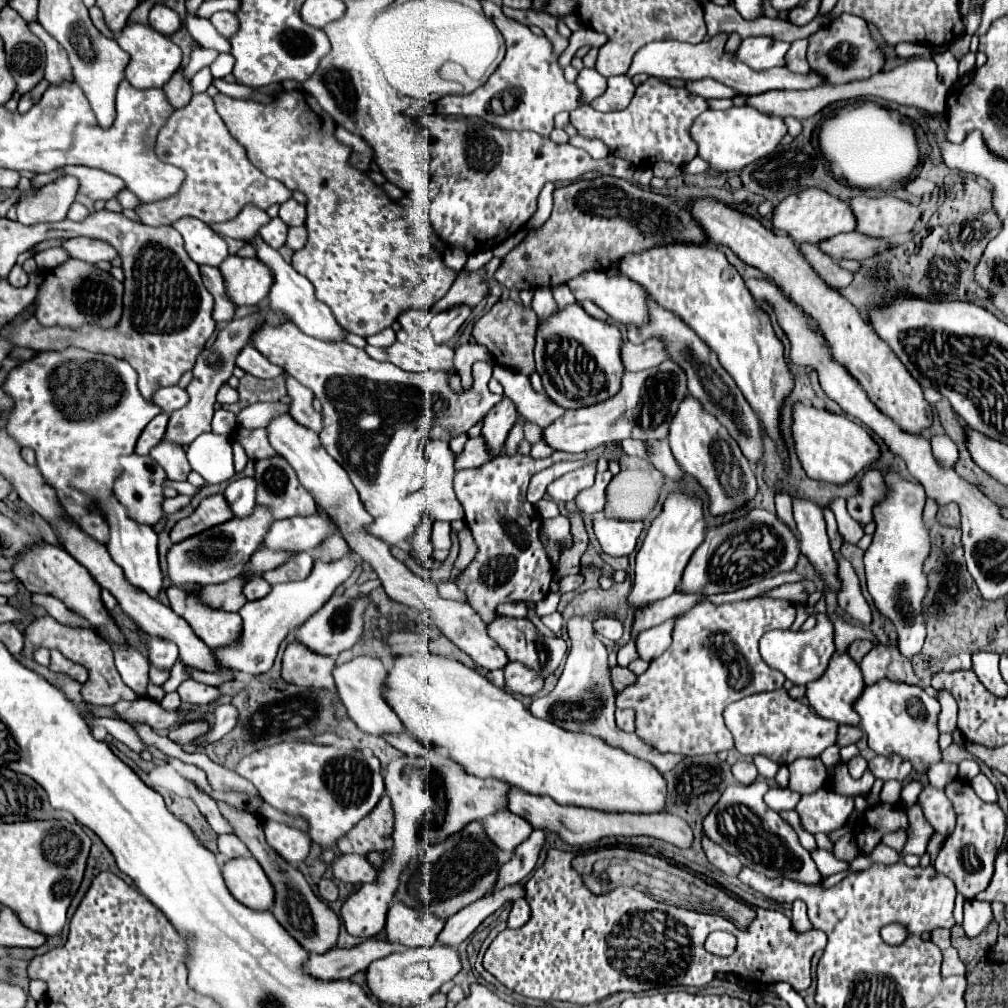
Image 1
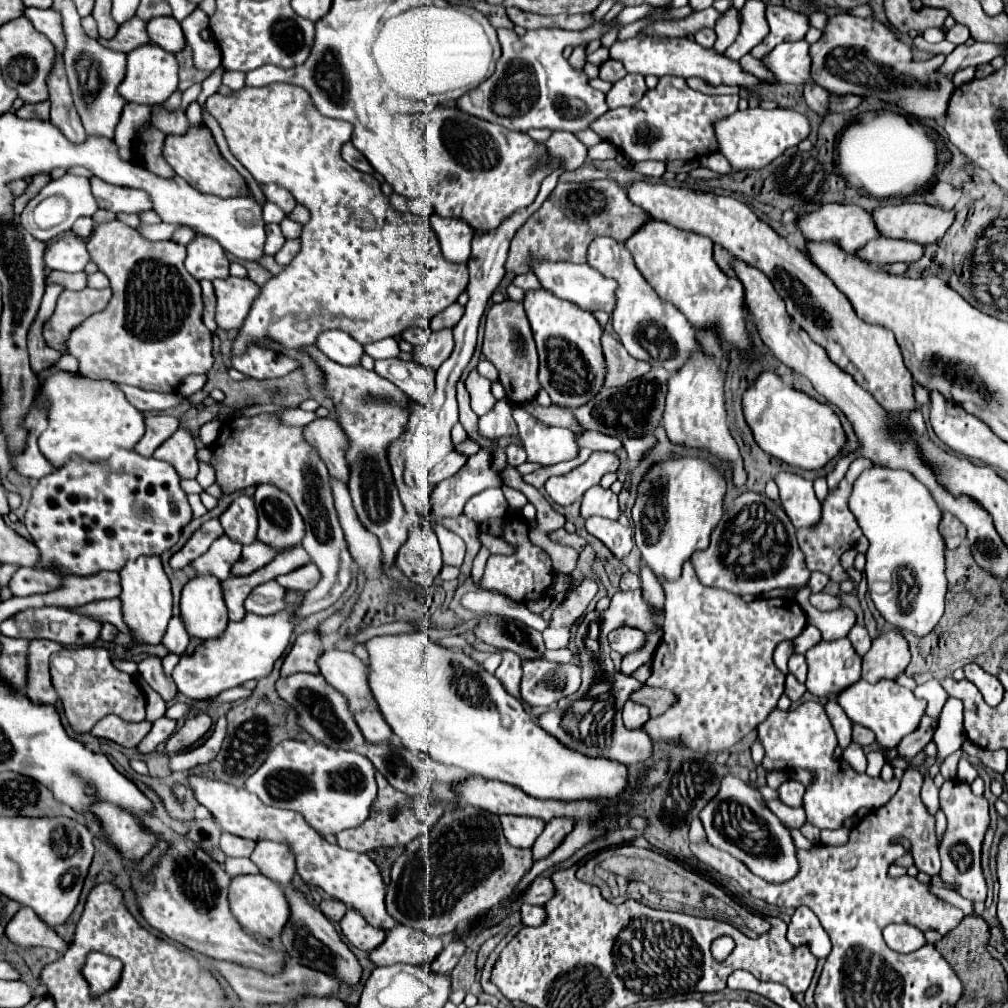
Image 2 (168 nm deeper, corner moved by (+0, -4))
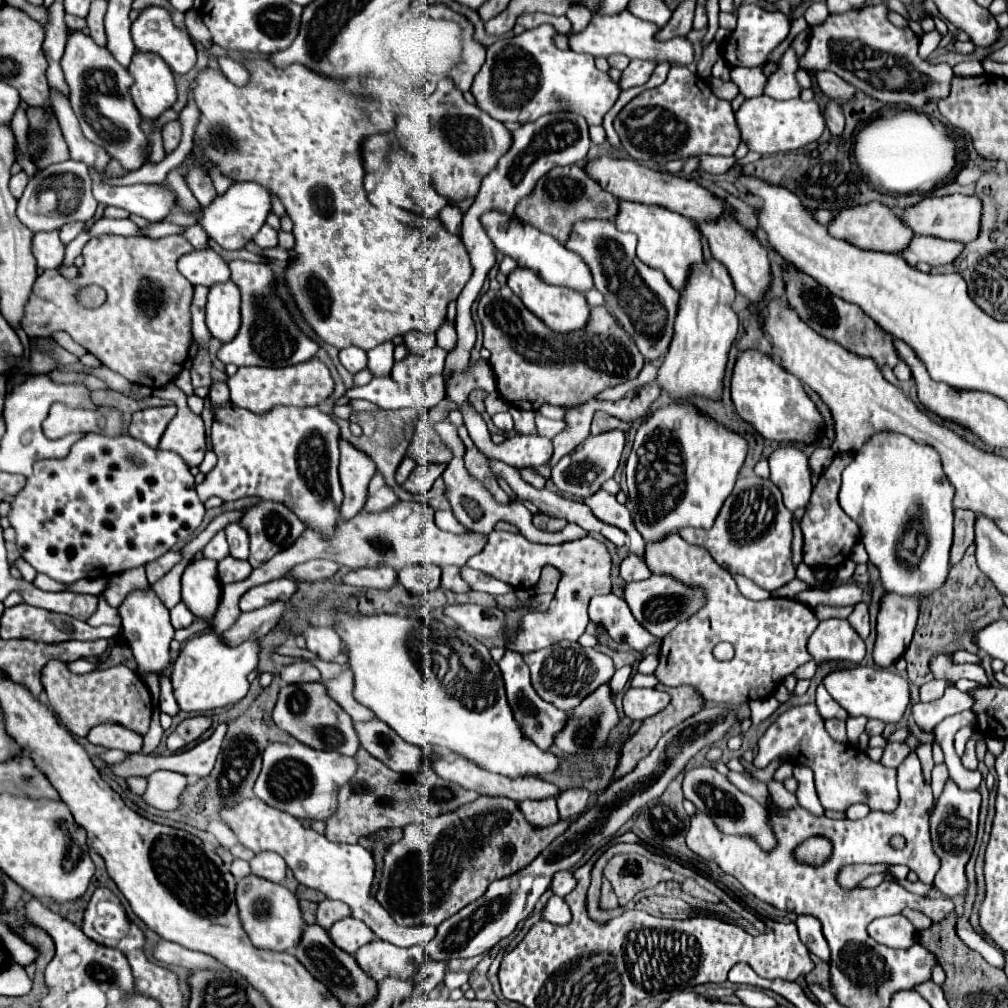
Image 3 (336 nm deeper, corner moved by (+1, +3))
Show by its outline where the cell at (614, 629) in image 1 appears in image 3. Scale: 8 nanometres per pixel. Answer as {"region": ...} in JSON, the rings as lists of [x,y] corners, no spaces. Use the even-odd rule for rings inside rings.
{"region":[[[613,593],[594,596],[588,607],[588,615],[590,621],[602,625],[616,643],[626,641],[638,653],[656,641],[656,637],[634,619],[628,603]]]}

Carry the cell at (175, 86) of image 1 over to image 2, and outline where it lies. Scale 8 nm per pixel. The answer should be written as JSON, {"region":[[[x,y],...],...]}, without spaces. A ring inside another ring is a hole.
{"region":[[[161,104],[153,106],[151,124],[163,134],[185,134],[189,128],[189,120],[183,110],[165,110]]]}

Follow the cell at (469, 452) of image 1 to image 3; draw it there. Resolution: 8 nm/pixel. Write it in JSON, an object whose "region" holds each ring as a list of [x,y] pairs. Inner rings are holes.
{"region":[[[418,465],[410,473],[410,477],[402,485],[402,489],[412,495],[424,495],[432,489],[434,481],[442,475],[442,471],[444,471],[444,465]]]}

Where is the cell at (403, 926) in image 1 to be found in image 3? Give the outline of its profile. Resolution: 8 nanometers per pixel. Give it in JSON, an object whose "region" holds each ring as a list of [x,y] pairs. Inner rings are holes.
{"region":[[[370,941],[368,945],[362,945],[356,955],[356,963],[376,981],[380,983],[386,977],[396,979],[410,979],[418,973],[418,967],[426,963],[426,953],[422,945],[416,947],[396,947],[386,941]]]}

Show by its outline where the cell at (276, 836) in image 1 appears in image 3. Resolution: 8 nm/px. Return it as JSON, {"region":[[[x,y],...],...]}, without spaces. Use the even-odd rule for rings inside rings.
{"region":[[[272,851],[254,855],[250,859],[250,869],[252,869],[252,875],[274,881],[274,883],[282,883],[286,877],[286,863],[282,861],[282,857],[278,857]]]}

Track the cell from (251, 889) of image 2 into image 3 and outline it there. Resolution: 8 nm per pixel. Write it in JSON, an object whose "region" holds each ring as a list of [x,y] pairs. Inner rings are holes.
{"region":[[[248,875],[242,881],[238,881],[236,903],[240,909],[242,927],[248,933],[254,947],[266,951],[290,951],[298,945],[298,939],[302,939],[304,919],[300,905],[296,895],[290,893],[284,885]]]}

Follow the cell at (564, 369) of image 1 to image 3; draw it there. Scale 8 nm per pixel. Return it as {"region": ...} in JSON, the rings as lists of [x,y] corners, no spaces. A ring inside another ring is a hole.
{"region":[[[516,267],[510,275],[506,285],[514,291],[514,295],[518,295],[524,305],[536,315],[540,317],[550,329],[558,331],[558,333],[570,333],[576,329],[582,329],[590,317],[590,307],[586,303],[586,297],[580,291],[574,291],[570,287],[558,287],[558,285],[550,285],[542,279],[538,279],[538,275],[534,275],[534,271],[526,269],[526,267]]]}

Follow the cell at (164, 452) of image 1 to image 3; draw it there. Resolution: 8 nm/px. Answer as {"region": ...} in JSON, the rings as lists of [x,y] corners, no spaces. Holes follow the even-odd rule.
{"region":[[[168,383],[162,389],[156,389],[154,395],[174,401],[174,405],[178,407],[178,413],[168,423],[158,447],[176,451],[186,461],[188,467],[200,465],[206,455],[206,433],[204,433],[202,417],[194,415],[188,409],[186,395],[174,383]]]}

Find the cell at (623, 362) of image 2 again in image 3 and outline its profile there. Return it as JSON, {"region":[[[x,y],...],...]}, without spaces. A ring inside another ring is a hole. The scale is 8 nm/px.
{"region":[[[504,285],[498,291],[488,289],[478,301],[478,319],[484,331],[484,347],[494,357],[494,373],[496,373],[496,387],[498,393],[512,405],[524,411],[538,411],[540,405],[580,405],[594,399],[608,387],[616,387],[626,379],[634,379],[640,369],[644,367],[644,359],[634,347],[634,339],[618,327],[618,321],[606,311],[606,307],[590,309],[590,319],[582,331],[574,331],[574,335],[558,335],[550,331],[526,305]]]}

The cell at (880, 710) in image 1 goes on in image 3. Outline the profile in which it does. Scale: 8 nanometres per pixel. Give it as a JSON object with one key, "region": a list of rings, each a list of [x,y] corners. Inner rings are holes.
{"region":[[[852,667],[832,671],[824,677],[828,693],[848,711],[848,715],[866,715],[868,719],[880,719],[884,723],[898,723],[910,703],[908,681],[890,669],[882,667]]]}

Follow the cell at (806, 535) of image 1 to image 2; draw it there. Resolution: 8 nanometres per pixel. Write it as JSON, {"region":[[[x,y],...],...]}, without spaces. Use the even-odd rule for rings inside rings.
{"region":[[[779,472],[775,482],[779,486],[781,506],[791,518],[793,526],[797,530],[817,526],[821,518],[821,502],[813,492],[813,482],[789,472]]]}

